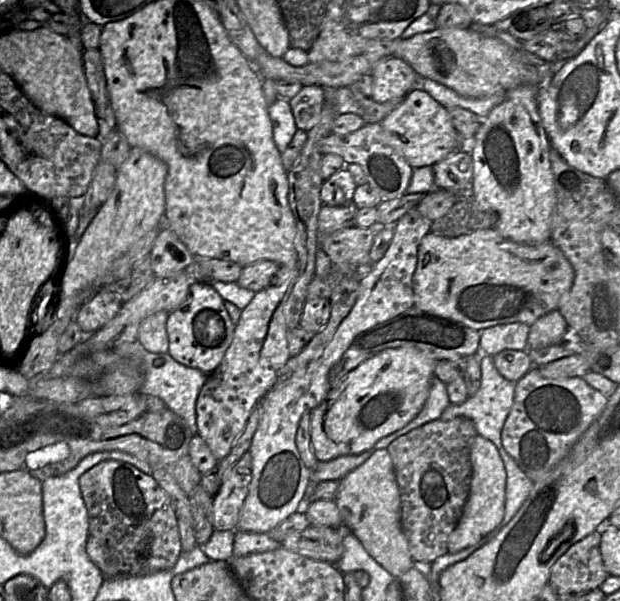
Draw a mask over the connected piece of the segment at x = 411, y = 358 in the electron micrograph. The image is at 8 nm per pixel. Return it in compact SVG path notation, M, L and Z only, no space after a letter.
M398 347L385 349L368 360L361 363L358 367L348 373L342 382L335 388L331 389L323 402L310 412L311 421L311 442L314 454L318 461L330 461L335 458L347 455L357 455L372 448L380 439L400 430L413 420L423 408L424 403L429 397L431 381L435 376L435 366L437 361L427 356L425 353L412 347Z

